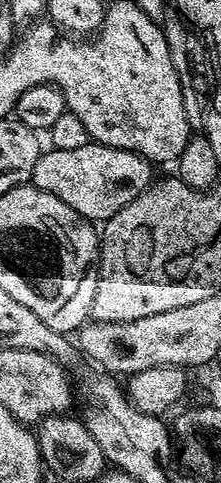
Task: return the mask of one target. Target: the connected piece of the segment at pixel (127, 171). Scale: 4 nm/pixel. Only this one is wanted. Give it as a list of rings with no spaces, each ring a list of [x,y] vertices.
[[[89,142],[74,146],[74,150],[49,147],[41,151],[38,162],[34,162],[34,174],[30,183],[54,198],[62,198],[70,210],[82,214],[93,222],[103,222],[118,214],[122,206],[134,202],[142,190],[146,190],[154,179],[153,165],[130,150],[118,150]]]

